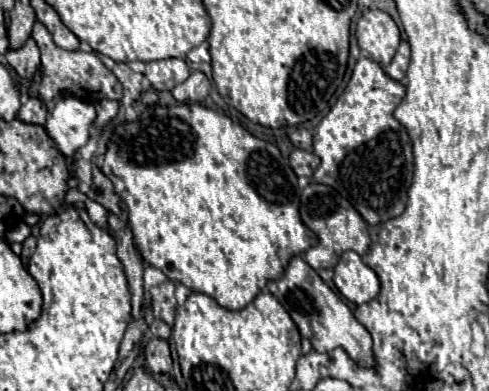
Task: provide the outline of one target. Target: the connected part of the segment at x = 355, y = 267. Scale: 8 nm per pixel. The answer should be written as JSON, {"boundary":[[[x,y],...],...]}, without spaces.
{"boundary":[[[345,252],[335,266],[335,278],[333,278],[337,290],[355,304],[365,304],[381,292],[377,274],[363,264],[361,256],[357,252]]]}

